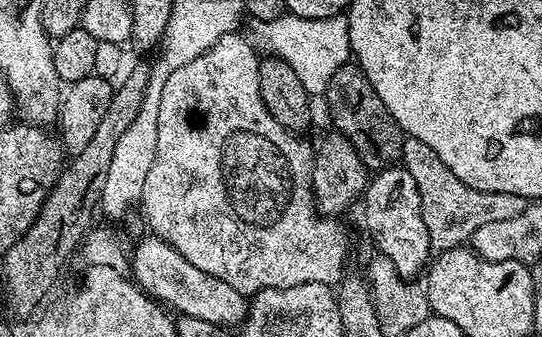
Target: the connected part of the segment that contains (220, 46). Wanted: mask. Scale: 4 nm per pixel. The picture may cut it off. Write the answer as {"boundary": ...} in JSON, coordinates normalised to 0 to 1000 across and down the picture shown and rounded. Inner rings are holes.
{"boundary":[[[424,95],[400,113],[400,125],[393,125],[393,136],[386,136],[371,163],[354,178],[336,181],[315,211],[312,234],[304,243],[304,267],[297,267],[297,315],[290,326],[290,457],[282,457],[282,493],[268,528],[260,585],[264,635],[271,647],[273,671],[279,674],[273,680],[295,712],[319,730],[319,742],[327,742],[327,754],[334,754],[334,766],[341,766],[341,777],[356,777],[356,789],[363,789],[363,801],[378,801],[378,813],[393,813],[400,825],[423,837],[423,849],[430,849],[430,861],[439,866],[469,872],[491,855],[531,855],[570,837],[616,846],[637,813],[633,792],[640,783],[640,733],[646,730],[648,712],[640,703],[638,671],[618,656],[624,650],[603,635],[590,638],[585,626],[577,564],[581,454],[576,430],[570,433],[563,418],[550,415],[544,407],[550,401],[522,380],[511,362],[511,350],[500,356],[500,421],[493,421],[493,433],[489,433],[489,421],[478,433],[470,409],[459,409],[459,398],[463,404],[470,398],[459,380],[459,255],[470,249],[470,220],[476,214],[480,181],[470,139],[461,131],[454,104]]]}

